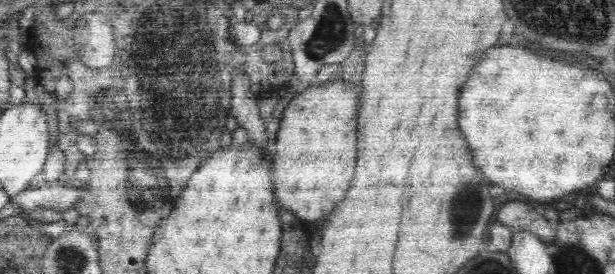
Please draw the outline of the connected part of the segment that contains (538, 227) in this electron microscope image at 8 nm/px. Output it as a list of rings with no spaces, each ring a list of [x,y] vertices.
[[[508,201],[496,214],[496,222],[509,226],[513,231],[528,231],[539,236],[540,240],[550,243],[555,233],[555,224],[534,210],[532,203],[522,201]]]

